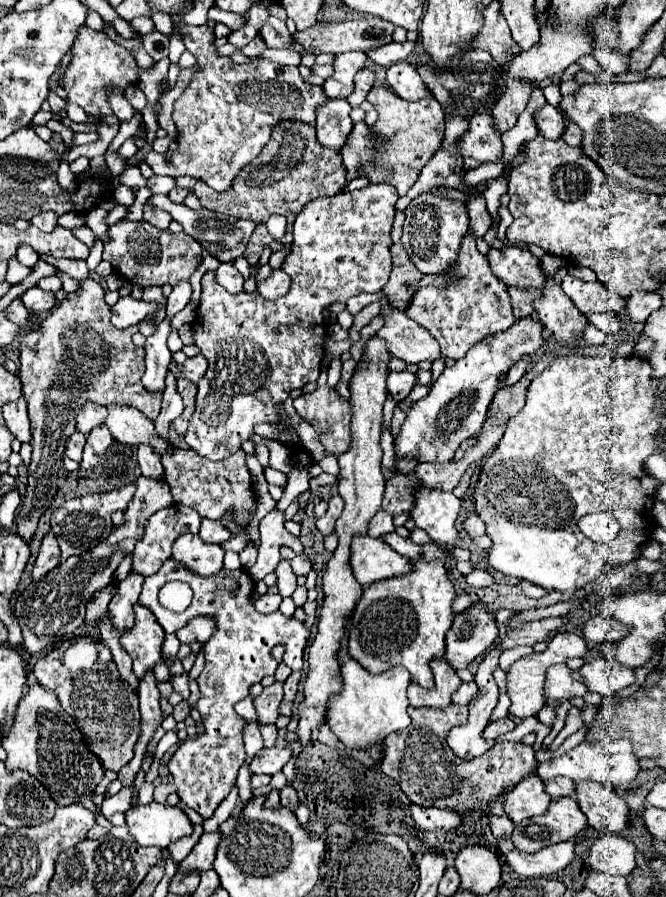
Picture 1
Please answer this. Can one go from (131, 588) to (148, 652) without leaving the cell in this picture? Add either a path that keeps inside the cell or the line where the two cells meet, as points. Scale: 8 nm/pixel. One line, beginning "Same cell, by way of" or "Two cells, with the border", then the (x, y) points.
Two cells, with the border (120, 634), (123, 634), (125, 631), (128, 631), (130, 628), (133, 628), (135, 618), (134, 606), (139, 601)

